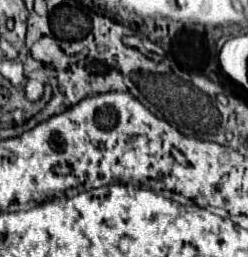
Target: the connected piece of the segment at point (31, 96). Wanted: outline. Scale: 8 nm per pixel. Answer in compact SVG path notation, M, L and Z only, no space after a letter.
M28 78L26 86L24 86L24 92L26 92L28 100L38 100L42 96L42 92L44 92L44 84L34 80L34 78Z

